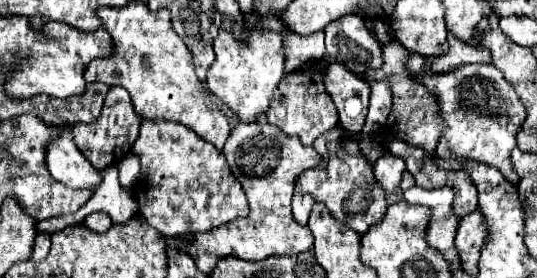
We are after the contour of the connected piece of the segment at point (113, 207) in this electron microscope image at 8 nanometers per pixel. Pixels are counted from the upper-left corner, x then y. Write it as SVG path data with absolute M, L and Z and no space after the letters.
M117 164L103 170L103 182L101 188L93 192L89 202L80 208L75 214L56 216L41 222L37 222L37 230L43 233L54 233L58 230L57 224L53 219L60 219L60 230L83 222L87 214L93 214L97 210L107 212L113 220L113 224L123 224L131 220L131 216L137 214L137 204L131 192L127 192L119 184L119 170Z

